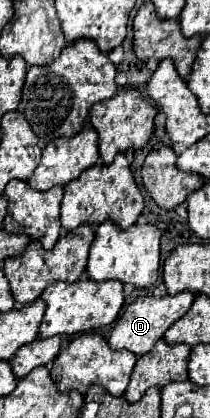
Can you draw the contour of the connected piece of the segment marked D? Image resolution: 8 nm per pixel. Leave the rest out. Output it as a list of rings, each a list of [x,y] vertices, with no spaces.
[[[182,291],[178,295],[166,295],[162,299],[156,299],[156,297],[138,297],[134,303],[130,303],[126,307],[126,311],[120,315],[120,319],[116,321],[110,337],[108,337],[108,345],[110,349],[114,351],[120,351],[120,349],[126,349],[126,351],[132,351],[136,357],[142,357],[146,353],[150,353],[150,349],[154,347],[154,343],[158,339],[162,339],[164,331],[176,323],[180,317],[184,317],[190,309],[194,301],[194,295],[188,293],[188,291]]]

